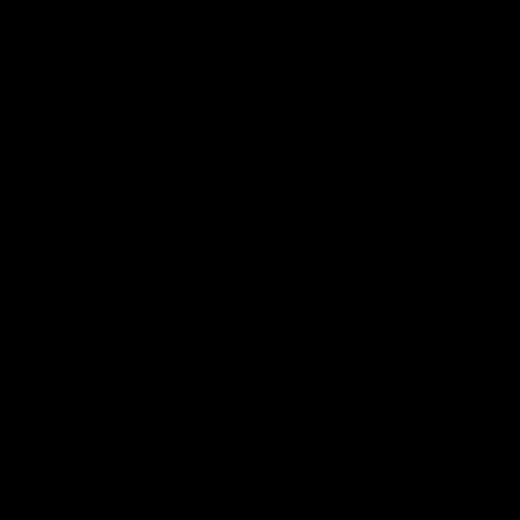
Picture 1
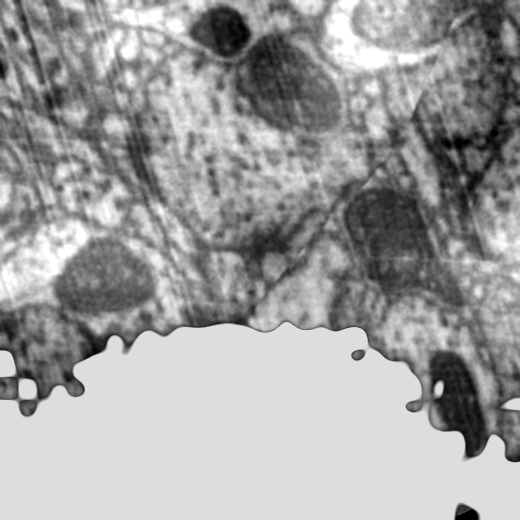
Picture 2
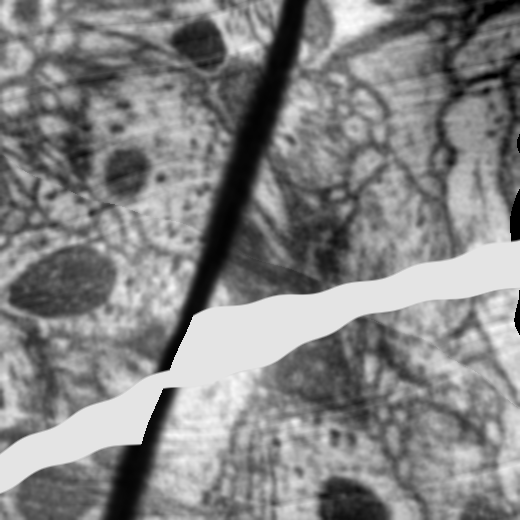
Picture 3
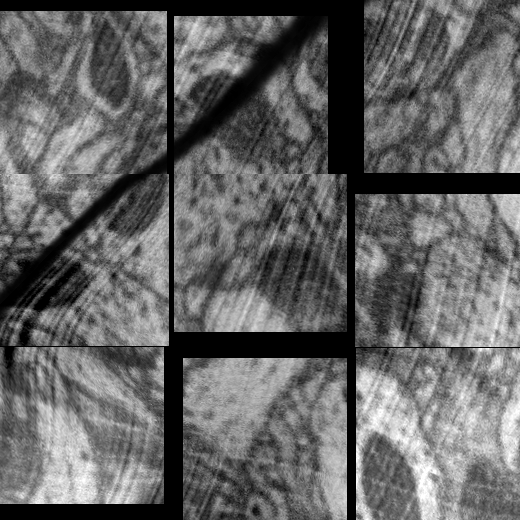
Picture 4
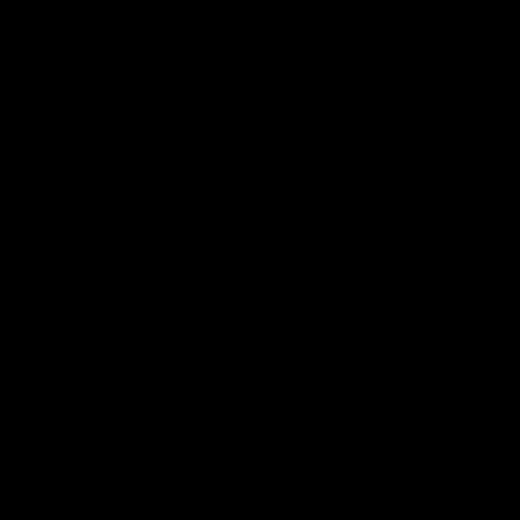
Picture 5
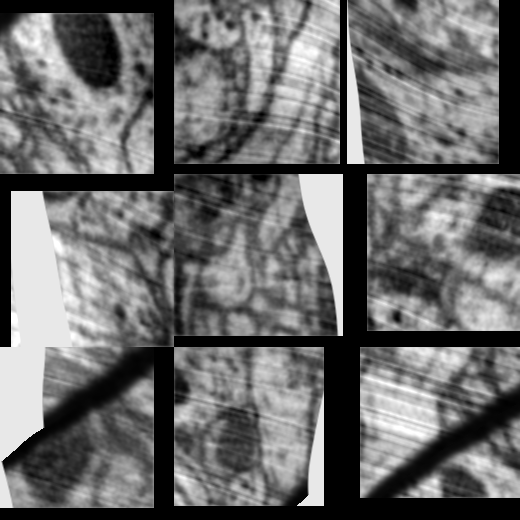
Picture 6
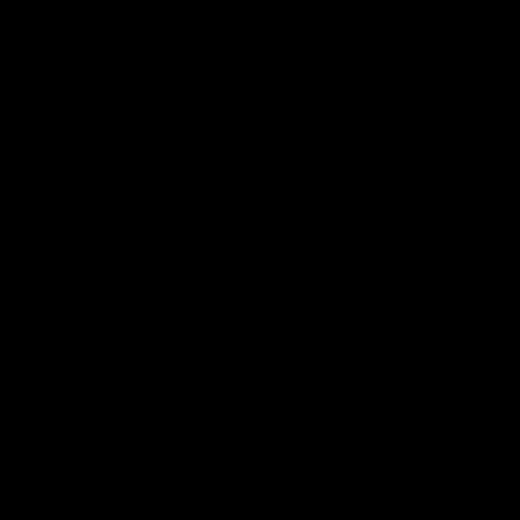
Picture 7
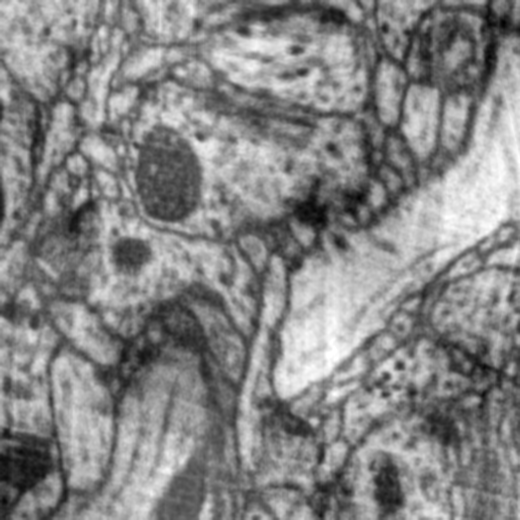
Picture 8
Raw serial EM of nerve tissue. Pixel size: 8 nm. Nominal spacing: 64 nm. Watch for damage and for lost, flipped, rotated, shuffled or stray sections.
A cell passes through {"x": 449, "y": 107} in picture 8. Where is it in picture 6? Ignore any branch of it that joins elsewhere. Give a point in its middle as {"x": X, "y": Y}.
{"x": 291, "y": 11}

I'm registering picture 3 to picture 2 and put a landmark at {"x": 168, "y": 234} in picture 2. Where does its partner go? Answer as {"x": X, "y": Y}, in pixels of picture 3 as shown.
{"x": 133, "y": 241}

